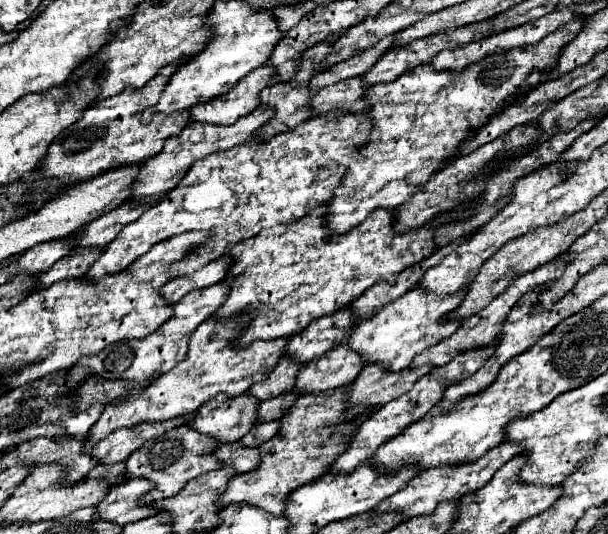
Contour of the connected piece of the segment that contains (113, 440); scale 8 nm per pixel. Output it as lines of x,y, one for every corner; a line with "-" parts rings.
196,412
186,414
186,416
176,416
176,418
164,420
164,422
144,422
140,426
132,426
132,430
116,430
116,434
108,434
108,438
100,440
94,446
92,454
96,454
96,458
100,458
102,464
122,462
144,442
148,442
176,426
190,422
194,418
194,414

